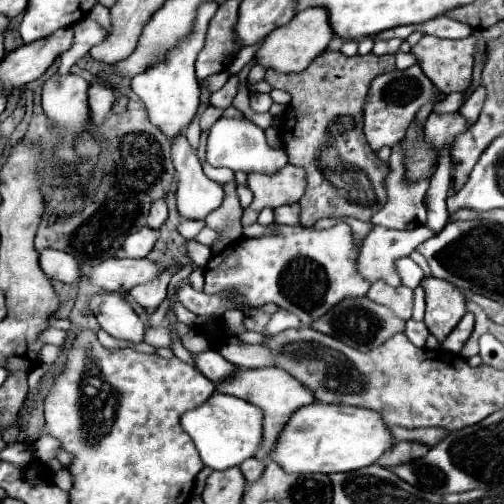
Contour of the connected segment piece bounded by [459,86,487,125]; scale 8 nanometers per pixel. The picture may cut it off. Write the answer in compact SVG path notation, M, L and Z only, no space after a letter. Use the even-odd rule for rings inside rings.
M480 86L459 109L459 112L464 116L469 125L473 125L478 120L486 95L486 89Z

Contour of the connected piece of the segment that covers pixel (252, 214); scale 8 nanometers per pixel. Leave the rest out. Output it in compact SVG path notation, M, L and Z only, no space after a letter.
M285 165L283 169L275 171L275 173L249 173L249 179L247 179L251 191L253 191L253 203L245 209L243 213L243 227L245 225L251 225L257 221L257 215L261 213L261 209L265 207L281 207L281 205L289 205L289 203L297 203L303 193L305 193L305 169L301 167L293 167L293 165Z

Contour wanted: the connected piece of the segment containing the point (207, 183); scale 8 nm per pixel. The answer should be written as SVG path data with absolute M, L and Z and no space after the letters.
M185 135L173 141L171 149L175 183L177 183L177 211L183 219L205 219L211 211L219 209L225 197L225 191L219 183L211 181L191 151Z

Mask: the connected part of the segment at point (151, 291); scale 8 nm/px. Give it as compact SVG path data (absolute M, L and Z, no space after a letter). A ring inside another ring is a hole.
M167 267L165 273L161 273L161 277L157 277L157 281L149 281L145 285L133 287L133 291L129 291L133 295L133 299L143 307L143 309L157 309L161 305L161 301L165 299L167 293L167 283L171 279L171 275L175 273L175 269Z

